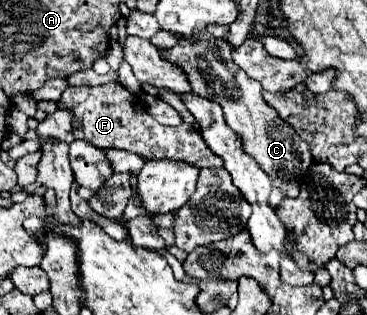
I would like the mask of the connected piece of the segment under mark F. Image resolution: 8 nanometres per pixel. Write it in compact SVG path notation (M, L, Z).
M106 83L100 87L68 87L58 101L60 109L74 113L74 137L92 143L94 147L116 147L140 155L142 159L174 159L196 167L222 167L222 157L214 157L202 135L188 123L180 127L166 127L154 121L146 109L132 105L132 95L120 83Z

